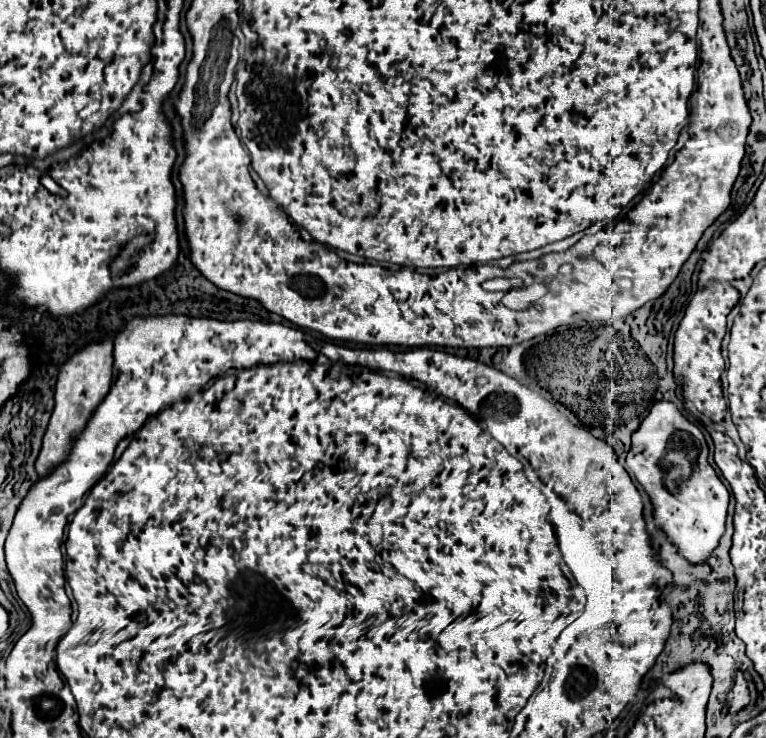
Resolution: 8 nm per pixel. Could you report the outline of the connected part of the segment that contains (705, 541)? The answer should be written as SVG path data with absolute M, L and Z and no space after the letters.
M655 403L649 415L643 419L639 429L633 433L631 449L627 455L627 469L633 471L639 485L651 499L653 519L657 527L665 533L667 541L677 547L677 553L691 565L705 563L725 533L725 515L729 505L729 491L709 465L709 447L697 425L689 423L673 403Z

